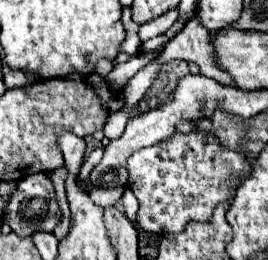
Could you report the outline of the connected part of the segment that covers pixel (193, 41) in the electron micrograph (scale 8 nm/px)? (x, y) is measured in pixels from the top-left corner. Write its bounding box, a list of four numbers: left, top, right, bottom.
[144,19,236,87]

